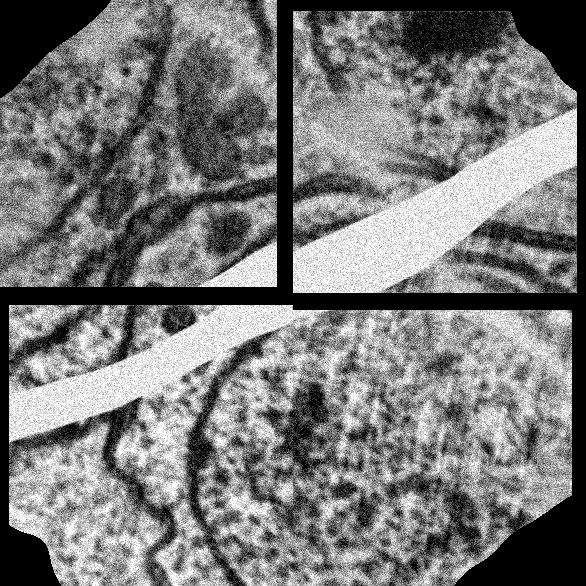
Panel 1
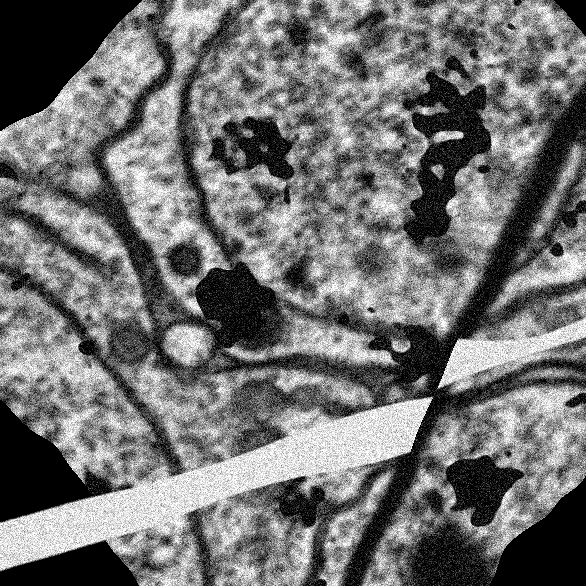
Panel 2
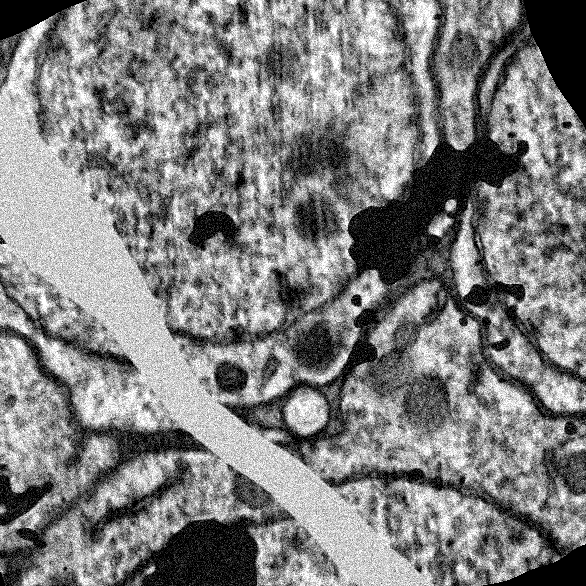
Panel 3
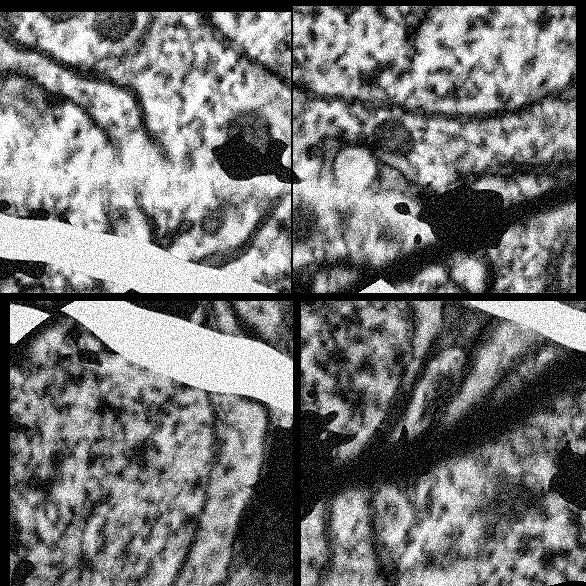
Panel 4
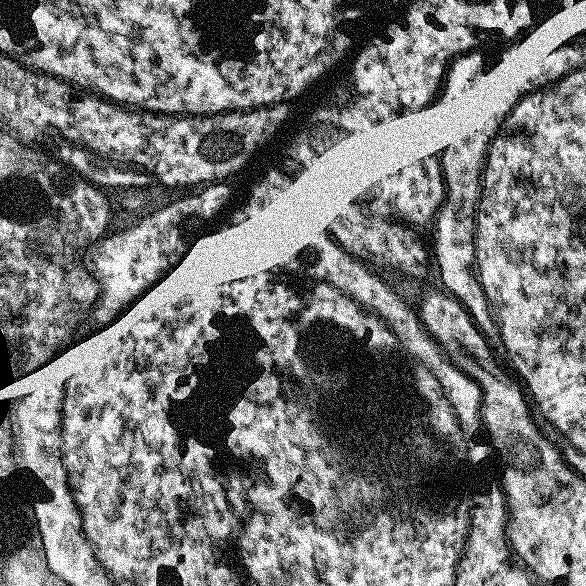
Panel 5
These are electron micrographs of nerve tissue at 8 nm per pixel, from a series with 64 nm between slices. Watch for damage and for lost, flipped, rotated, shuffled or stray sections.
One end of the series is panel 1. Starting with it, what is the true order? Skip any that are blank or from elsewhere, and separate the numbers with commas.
1, 2, 3, 4, 5

